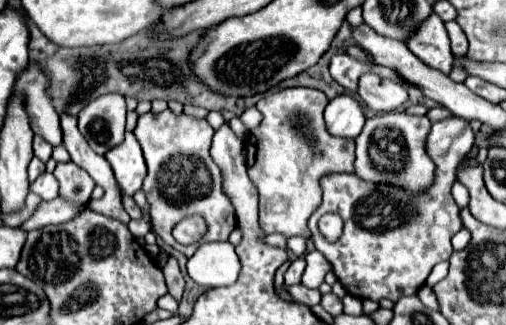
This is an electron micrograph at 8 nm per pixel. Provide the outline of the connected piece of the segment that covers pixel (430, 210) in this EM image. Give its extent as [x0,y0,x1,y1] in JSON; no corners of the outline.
[309,116,473,302]

